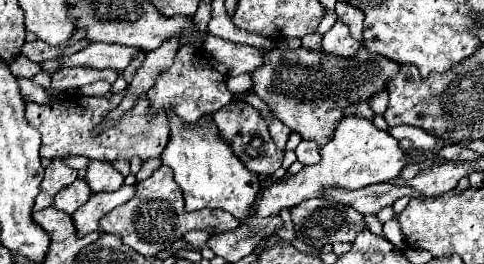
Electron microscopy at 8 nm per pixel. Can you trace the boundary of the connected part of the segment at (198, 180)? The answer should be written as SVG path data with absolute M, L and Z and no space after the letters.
M166 110L166 116L170 122L170 142L166 146L166 152L162 152L160 160L164 166L170 166L174 170L176 184L184 192L186 210L222 208L238 220L248 218L250 206L254 204L260 190L258 174L246 170L240 158L232 154L230 146L222 142L216 122L210 122L210 126L198 126L196 122L186 124L174 114L174 110Z

